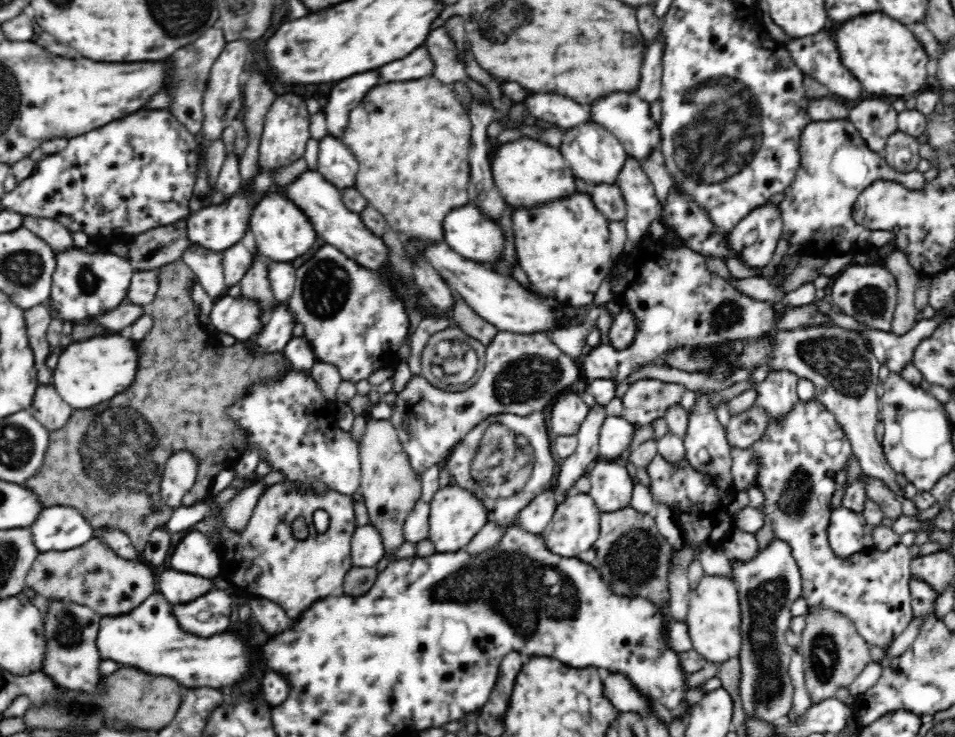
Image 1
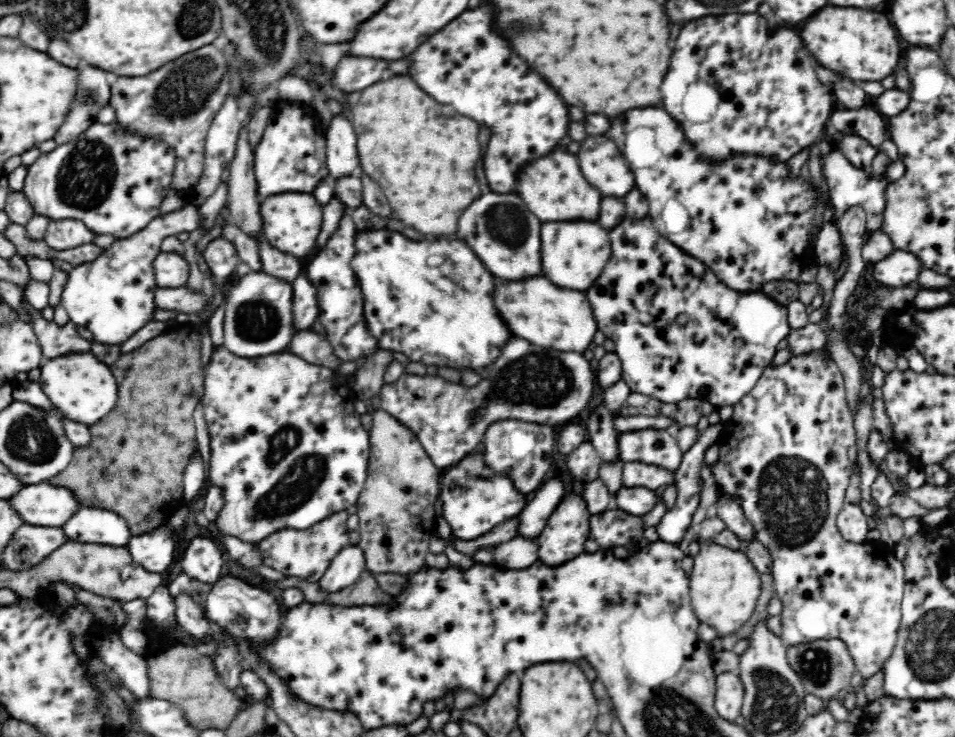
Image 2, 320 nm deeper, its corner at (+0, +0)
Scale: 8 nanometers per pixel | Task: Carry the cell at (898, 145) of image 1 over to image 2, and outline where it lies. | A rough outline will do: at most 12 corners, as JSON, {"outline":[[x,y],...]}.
{"outline":[[872,108],[834,110],[845,135],[878,147],[889,138],[886,116]]}

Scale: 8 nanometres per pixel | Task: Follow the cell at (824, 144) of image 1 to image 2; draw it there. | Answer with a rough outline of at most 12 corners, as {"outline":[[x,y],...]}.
{"outline":[[836,149],[821,155],[826,197],[838,218],[859,204],[880,229],[886,175],[876,178]]}

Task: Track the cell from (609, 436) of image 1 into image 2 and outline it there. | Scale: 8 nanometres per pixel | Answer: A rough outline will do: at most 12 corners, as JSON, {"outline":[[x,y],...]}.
{"outline":[[666,429],[623,432],[622,462],[677,472],[683,458]]}

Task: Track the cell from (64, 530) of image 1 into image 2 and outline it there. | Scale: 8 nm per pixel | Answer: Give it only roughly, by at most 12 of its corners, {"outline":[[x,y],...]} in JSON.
{"outline":[[82,506],[62,527],[72,541],[127,547],[110,510]]}

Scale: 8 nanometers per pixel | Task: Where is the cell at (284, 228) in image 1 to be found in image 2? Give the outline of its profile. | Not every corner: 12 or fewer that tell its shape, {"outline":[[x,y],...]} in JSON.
{"outline":[[313,193],[261,202],[262,234],[278,250],[306,254],[320,230]]}

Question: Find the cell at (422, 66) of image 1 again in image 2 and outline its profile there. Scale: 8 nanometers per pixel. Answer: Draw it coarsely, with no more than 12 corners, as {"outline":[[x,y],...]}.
{"outline":[[348,56],[330,82],[342,92],[382,80],[384,60]]}

